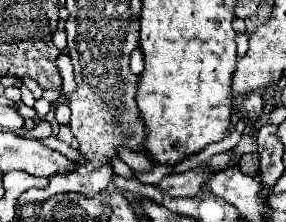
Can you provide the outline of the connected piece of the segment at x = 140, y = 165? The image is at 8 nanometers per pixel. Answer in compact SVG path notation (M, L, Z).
M121 148L121 156L119 156L131 170L149 170L153 168L153 164L149 160L145 160L141 154L135 152L125 152L125 148Z

